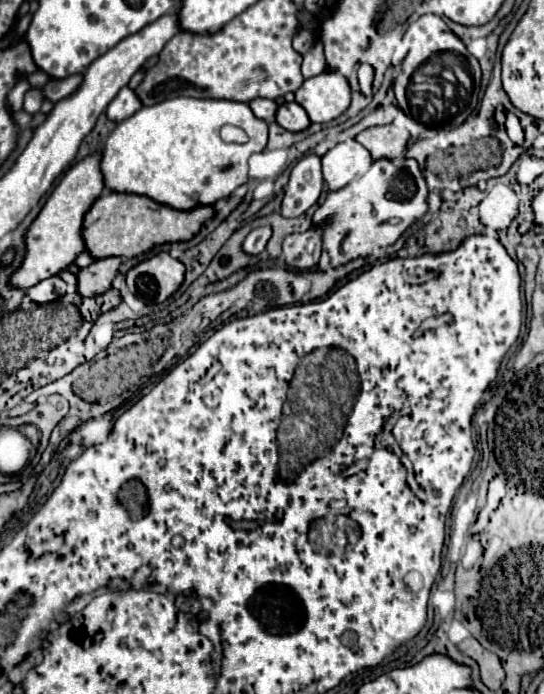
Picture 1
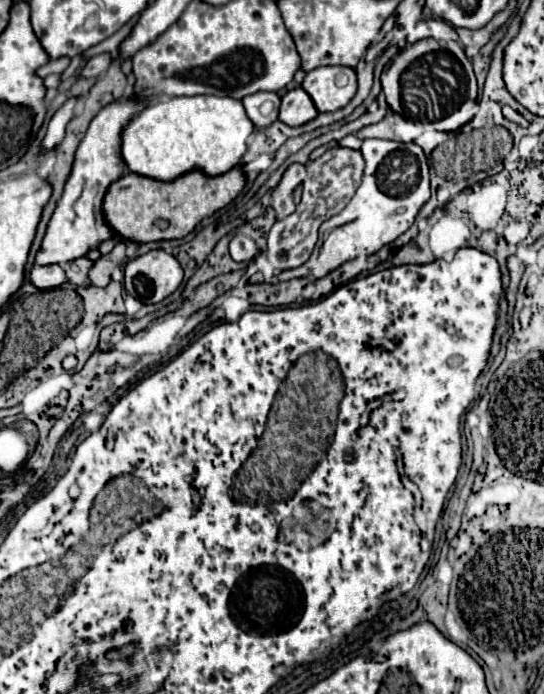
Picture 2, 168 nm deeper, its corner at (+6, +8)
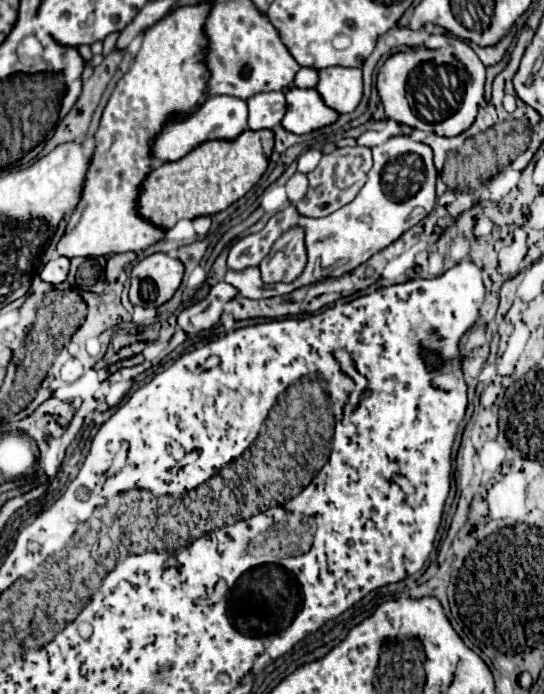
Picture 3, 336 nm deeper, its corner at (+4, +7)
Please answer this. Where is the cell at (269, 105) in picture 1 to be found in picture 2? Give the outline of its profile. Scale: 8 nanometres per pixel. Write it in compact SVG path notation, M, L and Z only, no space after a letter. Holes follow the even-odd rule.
M259 91L259 93L247 95L245 99L241 99L241 103L243 103L243 107L247 111L247 117L251 119L255 131L265 129L265 127L269 127L271 123L277 121L279 103L281 103L277 93Z

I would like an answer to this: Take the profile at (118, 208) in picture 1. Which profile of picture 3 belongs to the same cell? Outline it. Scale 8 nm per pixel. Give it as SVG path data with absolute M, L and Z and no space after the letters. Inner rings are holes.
M243 132L237 140L209 140L189 152L183 160L161 164L151 170L141 184L137 212L149 224L169 232L179 220L195 220L199 216L213 216L241 196L245 196L263 176L273 152L273 132Z

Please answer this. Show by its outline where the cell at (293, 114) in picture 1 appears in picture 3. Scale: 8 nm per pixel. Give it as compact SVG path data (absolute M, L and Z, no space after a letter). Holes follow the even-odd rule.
M291 88L287 92L287 114L281 126L293 134L307 134L321 126L333 124L337 112L327 108L313 88Z

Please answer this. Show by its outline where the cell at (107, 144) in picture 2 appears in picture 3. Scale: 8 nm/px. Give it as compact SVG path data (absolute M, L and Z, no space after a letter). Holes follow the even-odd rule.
M195 4L185 6L163 20L159 20L155 26L151 26L143 36L143 46L135 56L135 62L131 70L117 82L105 110L99 122L99 128L95 132L95 150L87 168L87 176L83 182L83 192L77 208L73 210L69 224L65 228L63 238L57 244L59 256L75 258L75 256L109 256L119 252L139 252L157 240L165 238L165 232L149 224L147 220L139 218L135 212L137 196L139 196L139 184L143 178L151 172L151 158L149 158L149 146L155 134L161 130L161 126L167 122L171 114L185 116L191 110L195 110L207 94L207 80L209 70L203 64L203 48L207 44L203 36L203 20L209 14L209 4Z

